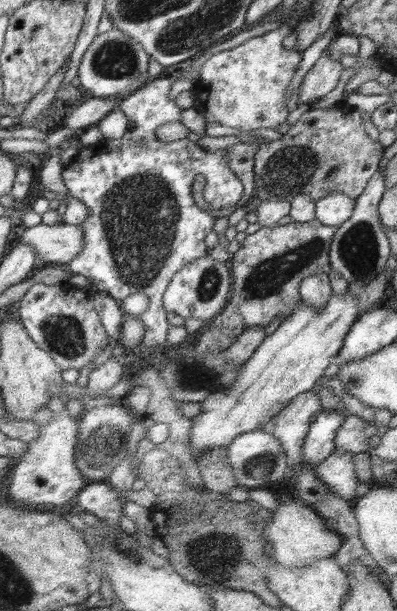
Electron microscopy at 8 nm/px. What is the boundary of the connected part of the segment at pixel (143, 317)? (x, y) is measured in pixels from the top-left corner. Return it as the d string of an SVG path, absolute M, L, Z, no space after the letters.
M152 78L141 88L127 94L118 105L131 122L124 134L118 137L107 135L100 143L85 146L61 171L63 183L69 194L83 202L89 210L89 217L79 224L83 230L83 250L67 264L67 272L86 276L99 292L106 292L120 304L135 292L146 294L149 297L148 308L146 312L135 317L145 329L145 336L140 342L145 348L165 344L169 330L164 306L165 292L175 274L183 267L191 265L191 262L209 255L205 246L205 236L212 232L215 220L193 202L191 182L197 174L207 179L204 195L213 209L233 207L240 202L244 194L243 184L228 166L229 148L209 151L187 137L173 142L161 142L156 138L156 128L175 122L181 114L181 110L175 106L175 101L167 97L172 83L173 80L167 78Z

